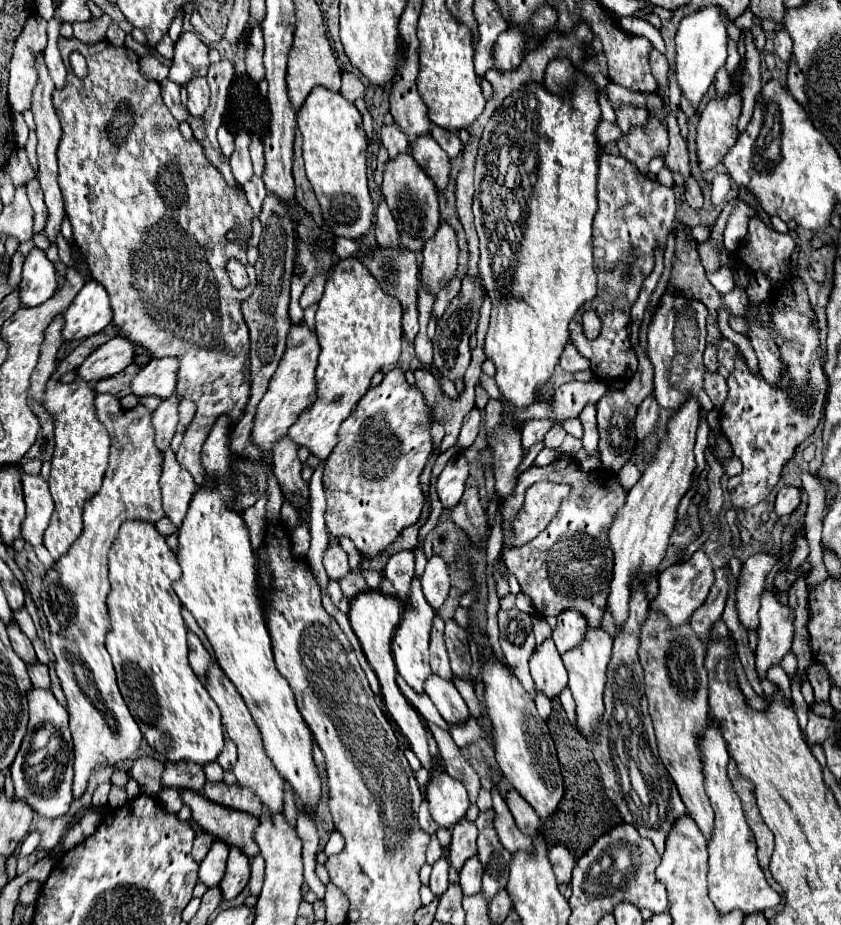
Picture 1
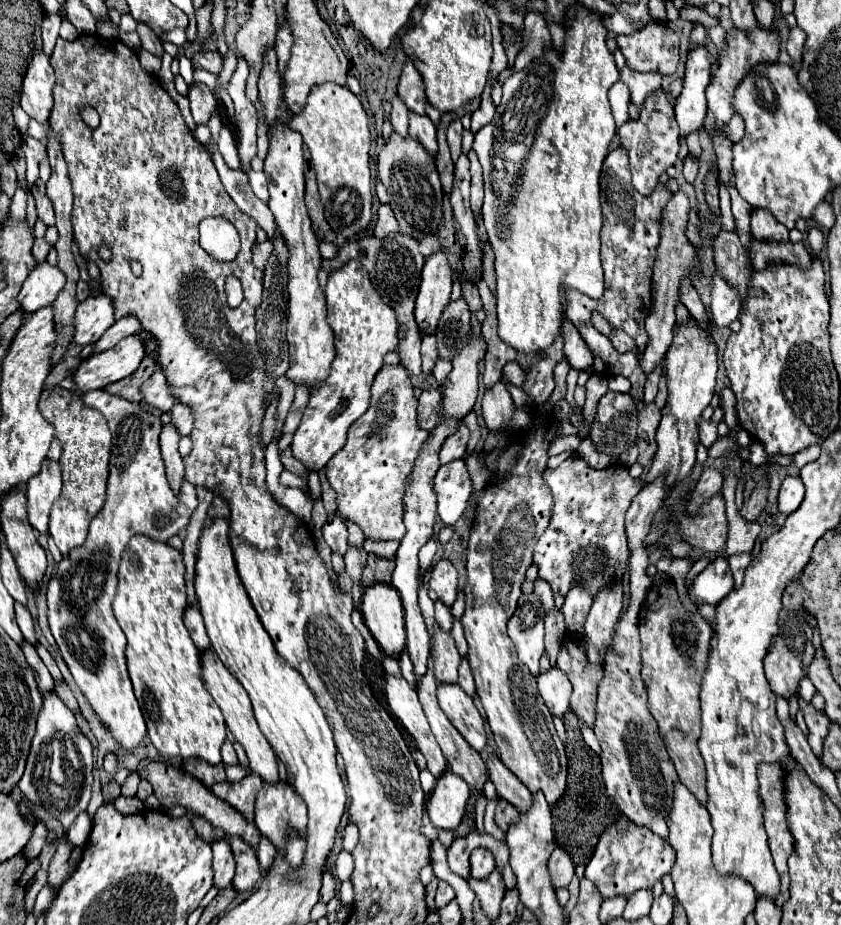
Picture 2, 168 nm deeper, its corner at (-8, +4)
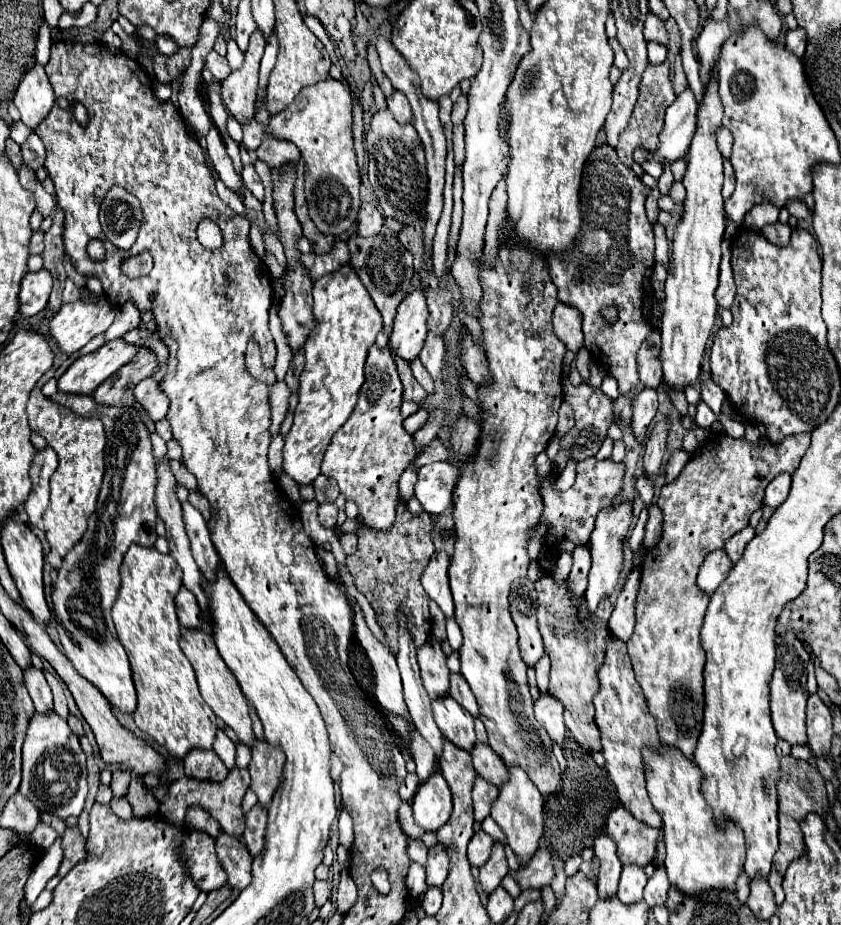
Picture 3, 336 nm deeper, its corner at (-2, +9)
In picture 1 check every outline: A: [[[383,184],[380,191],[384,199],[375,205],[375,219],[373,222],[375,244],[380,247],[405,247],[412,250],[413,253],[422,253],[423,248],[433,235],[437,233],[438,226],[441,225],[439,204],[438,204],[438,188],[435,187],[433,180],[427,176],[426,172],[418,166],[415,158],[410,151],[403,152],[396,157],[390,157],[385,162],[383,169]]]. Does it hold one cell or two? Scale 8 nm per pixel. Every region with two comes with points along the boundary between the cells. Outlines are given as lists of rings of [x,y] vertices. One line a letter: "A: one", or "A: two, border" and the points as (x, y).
A: two, border (383, 199), (396, 224), (401, 245)

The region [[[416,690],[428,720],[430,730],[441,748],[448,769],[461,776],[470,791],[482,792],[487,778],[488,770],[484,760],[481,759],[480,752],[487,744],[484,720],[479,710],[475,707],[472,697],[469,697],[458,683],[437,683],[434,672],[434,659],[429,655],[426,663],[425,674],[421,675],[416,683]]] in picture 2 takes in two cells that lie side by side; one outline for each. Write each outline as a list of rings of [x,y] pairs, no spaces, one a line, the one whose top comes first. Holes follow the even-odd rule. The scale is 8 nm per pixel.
[[[429,655],[425,674],[421,675],[416,685],[419,702],[421,702],[421,706],[423,706],[423,711],[428,720],[430,730],[433,731],[433,735],[441,748],[448,769],[454,774],[457,774],[457,776],[461,776],[461,778],[467,782],[471,792],[482,792],[483,784],[485,784],[488,778],[487,765],[484,763],[484,760],[481,759],[480,752],[473,749],[472,746],[466,742],[465,738],[462,738],[461,733],[458,733],[458,731],[454,729],[453,724],[445,717],[443,710],[441,710],[438,704],[436,696],[438,683],[435,679],[433,656]]]
[[[438,683],[436,689],[438,704],[445,717],[461,733],[462,738],[477,752],[487,744],[484,720],[469,697],[458,683]]]

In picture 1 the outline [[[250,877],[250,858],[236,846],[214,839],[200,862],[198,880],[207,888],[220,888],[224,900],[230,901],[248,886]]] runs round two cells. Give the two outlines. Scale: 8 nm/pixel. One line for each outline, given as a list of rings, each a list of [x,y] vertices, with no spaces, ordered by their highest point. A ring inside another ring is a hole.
[[[214,839],[212,846],[200,862],[198,880],[207,888],[219,887],[219,883],[225,875],[226,862],[228,862],[230,845],[222,840]]]
[[[230,846],[225,875],[223,875],[218,887],[224,900],[235,899],[248,886],[250,877],[250,858],[236,846]]]

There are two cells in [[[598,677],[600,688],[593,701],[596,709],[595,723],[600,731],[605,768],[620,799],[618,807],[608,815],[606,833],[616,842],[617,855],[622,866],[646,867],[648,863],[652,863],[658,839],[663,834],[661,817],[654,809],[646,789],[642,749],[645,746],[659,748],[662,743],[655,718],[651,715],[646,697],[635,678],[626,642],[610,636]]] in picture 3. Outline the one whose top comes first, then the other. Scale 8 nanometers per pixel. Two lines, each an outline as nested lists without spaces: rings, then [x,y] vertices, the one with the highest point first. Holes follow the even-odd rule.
[[[610,636],[606,643],[604,663],[599,668],[600,688],[593,704],[596,709],[595,723],[600,731],[602,753],[606,761],[606,771],[615,785],[620,804],[644,825],[662,828],[662,820],[654,809],[646,789],[646,775],[642,749],[645,746],[659,748],[655,718],[647,706],[646,697],[635,678],[632,663],[628,656],[626,642]]]
[[[622,804],[608,815],[606,833],[616,842],[622,866],[646,867],[652,863],[658,839],[663,837],[662,828],[644,825]]]

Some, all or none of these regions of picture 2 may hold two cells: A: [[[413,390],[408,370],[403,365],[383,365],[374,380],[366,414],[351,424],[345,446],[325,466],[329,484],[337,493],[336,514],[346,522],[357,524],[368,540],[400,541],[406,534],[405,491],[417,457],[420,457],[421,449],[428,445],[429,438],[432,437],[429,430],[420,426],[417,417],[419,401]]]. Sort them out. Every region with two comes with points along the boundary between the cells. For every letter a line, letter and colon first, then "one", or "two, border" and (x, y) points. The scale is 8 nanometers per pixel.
A: one

